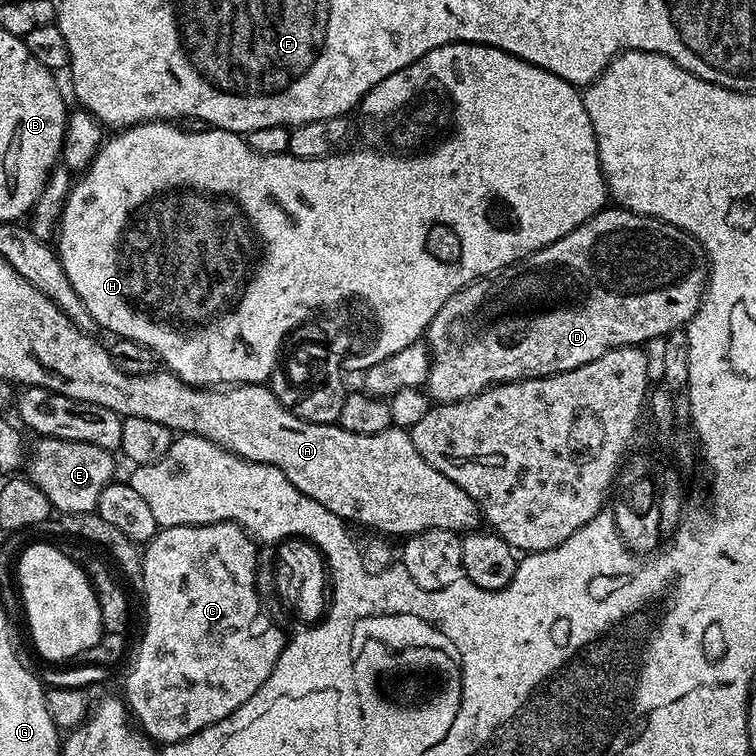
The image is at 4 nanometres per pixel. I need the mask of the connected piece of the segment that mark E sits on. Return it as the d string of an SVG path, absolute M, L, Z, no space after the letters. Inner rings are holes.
M41 436L35 442L37 444L30 448L26 476L34 486L38 486L38 490L42 490L42 494L46 494L53 509L60 514L96 512L96 503L102 490L106 490L115 477L112 476L116 472L113 453L90 442L74 442L49 436Z

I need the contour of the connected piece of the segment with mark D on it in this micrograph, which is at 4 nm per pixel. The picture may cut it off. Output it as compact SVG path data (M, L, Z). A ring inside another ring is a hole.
M605 206L598 214L594 214L582 226L570 230L558 242L540 248L525 260L517 260L508 268L502 268L493 276L486 276L466 285L458 294L454 294L434 314L426 333L426 347L430 353L428 366L428 382L426 392L433 401L442 404L453 404L456 400L465 400L477 396L497 384L506 384L513 380L538 380L542 376L553 376L559 372L569 372L578 366L586 366L586 362L594 362L594 358L602 358L615 348L647 345L647 340L659 341L667 338L672 332L679 332L694 318L694 314L704 301L704 292L708 288L708 258L704 247L689 232L683 232L678 226L655 220L649 216L640 216L619 206Z

